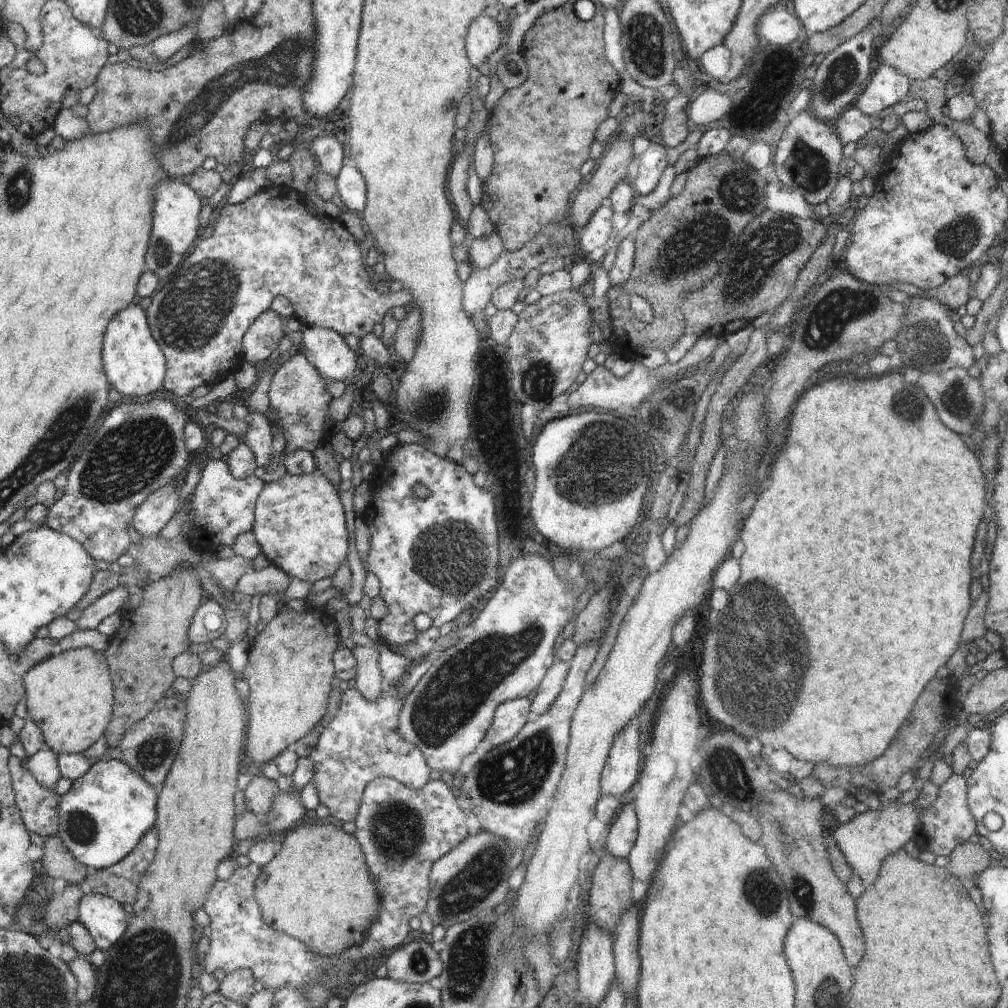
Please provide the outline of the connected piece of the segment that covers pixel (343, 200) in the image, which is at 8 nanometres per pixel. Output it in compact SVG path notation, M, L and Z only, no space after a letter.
M343 166L335 178L337 186L336 201L341 207L361 215L367 201L367 186L356 167Z

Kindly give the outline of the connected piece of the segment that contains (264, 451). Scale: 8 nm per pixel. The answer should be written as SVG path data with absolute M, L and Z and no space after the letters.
M251 411L247 416L249 422L245 443L254 453L257 466L268 467L273 458L273 429L267 416Z

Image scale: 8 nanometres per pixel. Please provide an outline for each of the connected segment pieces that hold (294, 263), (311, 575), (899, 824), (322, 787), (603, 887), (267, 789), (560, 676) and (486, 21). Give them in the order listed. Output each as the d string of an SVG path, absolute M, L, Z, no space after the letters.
M268 187L261 193L248 197L244 202L231 205L230 203L222 203L216 211L216 223L212 230L210 238L201 237L200 242L194 244L194 252L188 254L184 260L176 267L176 270L161 281L156 292L152 293L150 305L146 308L147 323L152 333L152 338L160 345L166 359L166 372L163 380L163 387L174 392L178 396L190 395L194 388L202 385L214 386L233 372L238 370L238 366L244 360L243 354L243 336L246 334L248 327L254 322L258 316L271 308L273 300L282 295L288 298L292 303L295 318L304 325L324 327L336 331L342 336L354 335L361 339L378 323L382 323L382 319L388 310L394 307L412 306L412 293L408 289L401 289L397 292L388 292L388 294L380 294L372 287L374 280L373 273L365 263L365 249L360 246L346 227L339 219L317 216L310 213L305 206L302 192L296 191L290 187Z
M316 469L305 475L291 475L265 483L255 504L255 519L251 530L260 545L261 552L272 565L282 569L291 579L298 578L313 584L322 578L332 578L347 563L348 531L344 507L340 503L337 488Z
M922 792L911 803L900 804L900 806L896 806L894 803L884 804L881 809L868 809L864 813L858 813L848 823L838 826L832 837L864 886L870 886L877 879L882 861L888 855L898 852L900 849L912 848L916 838L919 809L929 807L934 802L934 798L936 798L934 792L930 792L930 794Z
M408 672L400 678L398 685L392 684L387 694L381 692L381 695L372 702L368 702L358 689L348 689L343 692L336 716L322 731L316 748L309 756L314 763L311 781L318 790L319 802L327 806L329 814L337 818L341 824L356 820L363 790L375 778L390 777L414 790L422 788L430 780L431 768L424 760L424 755L412 743L404 740L398 728L399 714L406 697L398 699L396 694L407 675Z
M608 851L604 852L599 863L592 871L591 888L588 893L588 904L592 905L590 913L590 921L600 925L608 931L611 936L615 931L615 926L619 923L620 915L627 911L628 907L632 907L636 912L635 901L632 897L633 874L629 862L626 859L619 859L612 856Z
M253 771L253 779L244 790L247 810L252 811L255 815L264 815L278 793L279 788L276 781L268 780L258 771Z
M554 660L553 665L548 668L542 682L536 689L535 698L531 701L533 717L536 718L548 712L548 709L556 702L570 667L569 662Z
M483 12L469 26L465 46L471 66L478 69L492 52L506 42L506 33L500 28L499 20L494 20Z

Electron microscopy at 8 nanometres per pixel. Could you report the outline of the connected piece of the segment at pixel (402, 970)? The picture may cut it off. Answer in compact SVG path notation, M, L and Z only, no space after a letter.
M412 936L407 942L395 948L386 958L387 977L405 983L429 983L435 976L440 976L443 964L439 953L426 941Z

